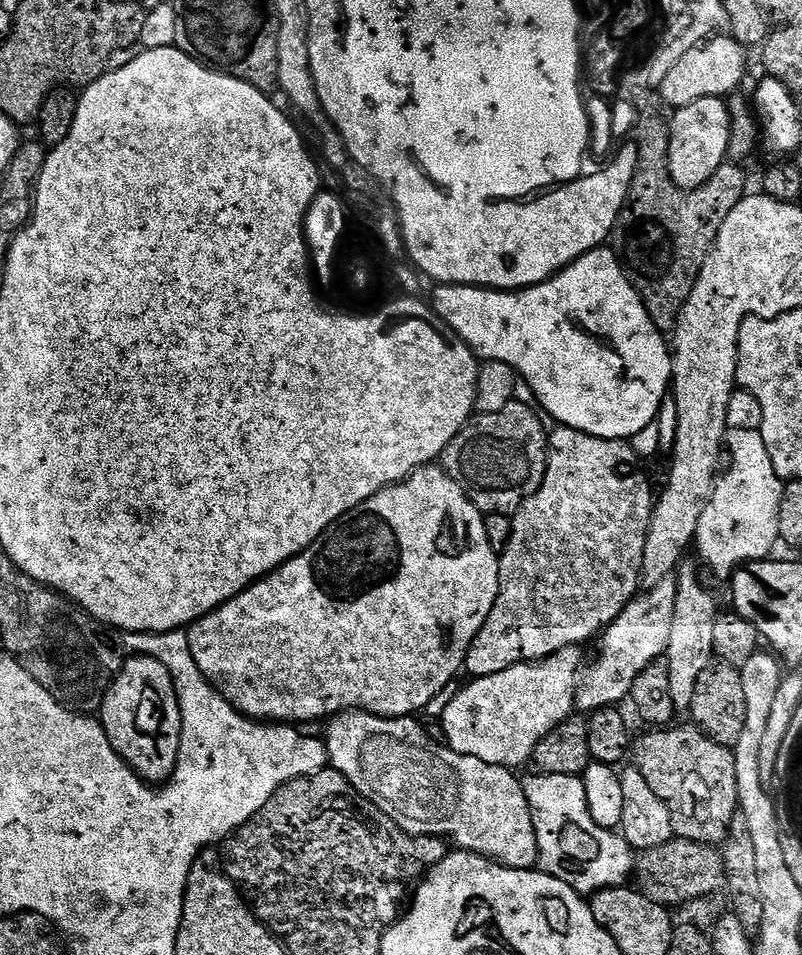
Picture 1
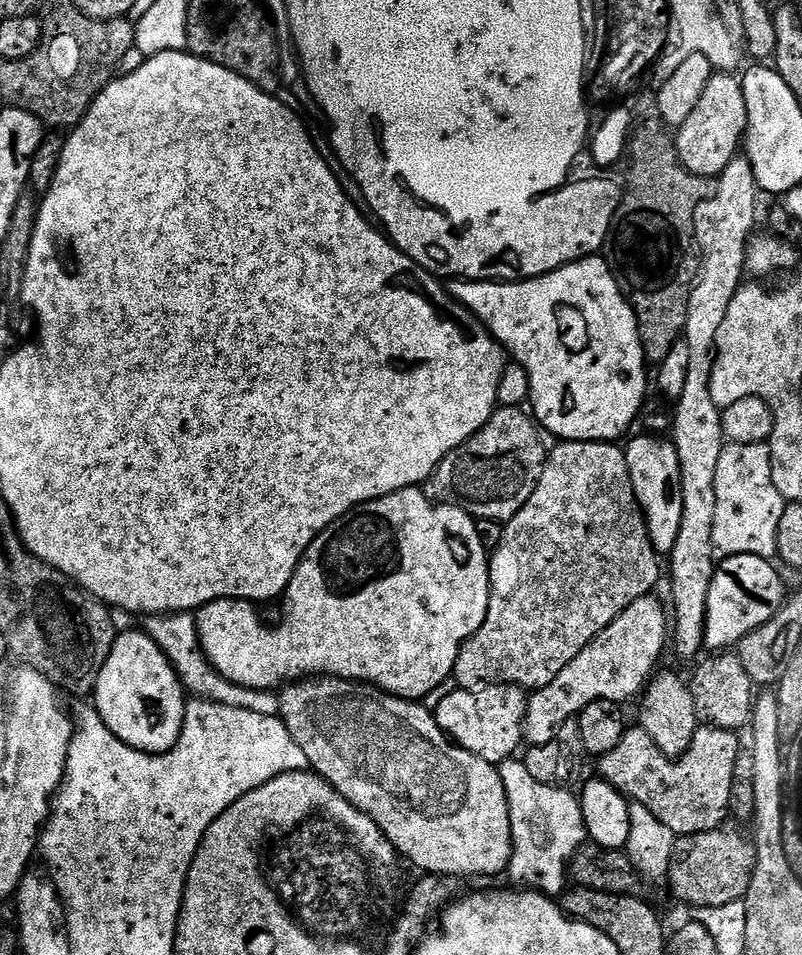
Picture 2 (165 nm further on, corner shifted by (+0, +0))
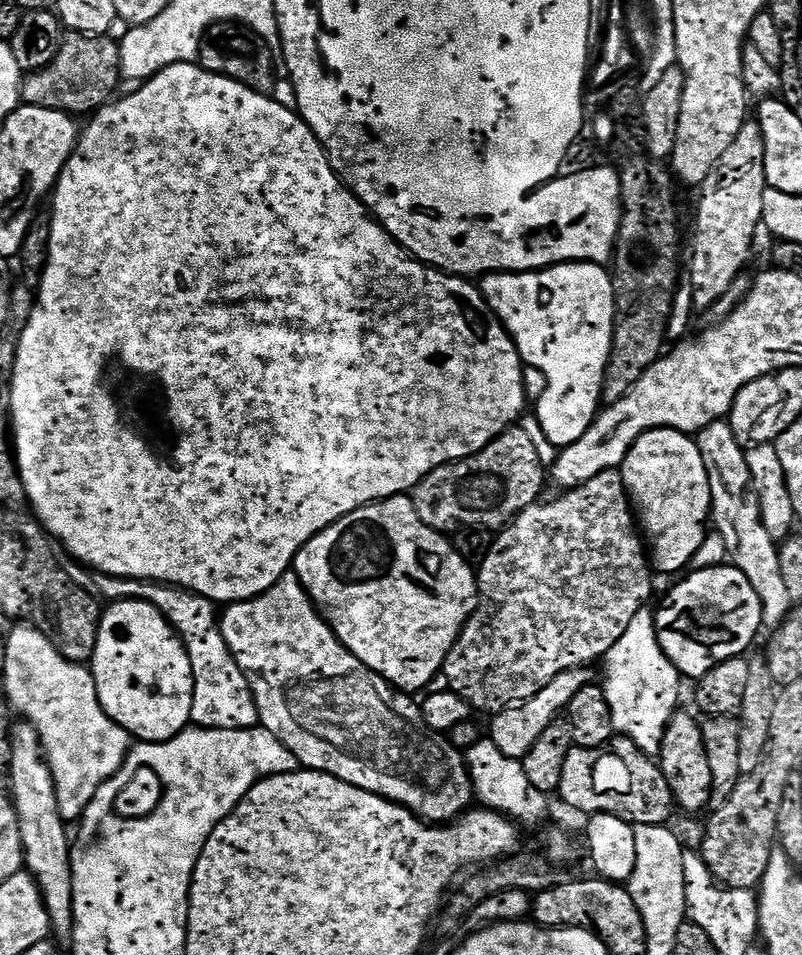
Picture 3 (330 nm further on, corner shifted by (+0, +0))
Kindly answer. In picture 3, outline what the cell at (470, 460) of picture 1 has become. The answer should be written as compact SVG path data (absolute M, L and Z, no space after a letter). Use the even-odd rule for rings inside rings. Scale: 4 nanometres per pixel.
M513 426L478 454L434 470L410 495L418 518L439 532L452 534L461 528L499 530L541 499L544 480L546 484L546 469L526 430Z

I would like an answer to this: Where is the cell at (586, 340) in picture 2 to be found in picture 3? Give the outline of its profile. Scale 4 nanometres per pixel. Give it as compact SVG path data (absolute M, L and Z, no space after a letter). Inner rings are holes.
M569 262L539 268L536 272L490 272L478 284L488 307L511 334L520 359L525 365L542 370L548 379L545 393L534 404L534 415L542 422L546 438L550 438L558 450L578 442L578 438L590 430L602 408L604 375L612 359L612 336L616 332L616 291L612 277L613 273L605 265Z

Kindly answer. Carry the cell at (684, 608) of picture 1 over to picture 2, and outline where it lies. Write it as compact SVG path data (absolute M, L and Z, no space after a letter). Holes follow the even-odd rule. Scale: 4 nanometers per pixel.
M737 158L720 172L715 192L697 206L694 214L700 272L690 290L690 310L686 310L683 335L690 346L690 366L685 389L674 404L676 413L672 412L670 416L670 439L678 450L678 466L682 470L682 530L678 530L678 542L674 542L674 550L670 553L670 594L674 608L672 647L686 660L703 651L706 600L718 567L714 546L714 514L718 507L714 474L718 474L718 458L722 458L726 441L721 409L713 402L708 386L712 383L718 330L726 318L726 310L730 310L730 302L734 302L734 294L742 287L743 276L746 276L748 242L757 231L756 196L754 170L746 158Z

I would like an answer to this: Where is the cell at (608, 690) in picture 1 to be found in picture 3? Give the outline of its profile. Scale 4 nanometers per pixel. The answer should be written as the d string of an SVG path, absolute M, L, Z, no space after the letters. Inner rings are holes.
M587 667L566 670L562 674L558 674L558 678L554 678L549 684L542 686L542 690L538 690L538 694L534 694L534 698L519 701L512 707L495 713L491 717L492 732L490 732L494 746L498 746L498 750L502 750L502 754L506 754L510 759L523 761L530 746L534 746L534 742L538 742L538 734L542 734L542 730L546 730L546 726L550 726L550 722L557 720L567 709L574 694L578 694L578 690L593 683L594 676L588 672L591 671Z

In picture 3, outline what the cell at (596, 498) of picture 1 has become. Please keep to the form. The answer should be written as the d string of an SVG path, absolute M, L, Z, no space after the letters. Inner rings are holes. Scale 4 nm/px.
M619 471L603 472L590 482L586 482L577 488L570 488L559 493L557 500L545 499L543 502L531 504L525 512L519 512L511 524L499 529L498 535L493 539L492 549L484 555L478 564L478 579L480 581L480 601L476 603L474 614L466 622L466 626L460 631L460 636L449 650L444 663L443 679L448 679L447 687L456 692L473 709L487 714L495 714L504 708L510 708L513 704L534 698L542 686L546 686L558 674L562 674L571 668L583 668L592 666L608 655L609 650L626 634L626 626L634 622L634 614L645 611L648 599L652 596L653 569L650 567L649 557L646 555L646 544L638 531L637 521L634 519L634 509L628 498L628 491L624 489L624 480Z

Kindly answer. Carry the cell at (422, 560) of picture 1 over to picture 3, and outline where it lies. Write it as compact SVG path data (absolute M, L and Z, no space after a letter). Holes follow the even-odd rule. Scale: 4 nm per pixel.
M408 494L375 500L338 518L298 550L294 571L342 646L392 687L409 694L423 693L427 684L443 673L449 650L480 601L477 569L458 554L455 543L445 533L418 518Z

